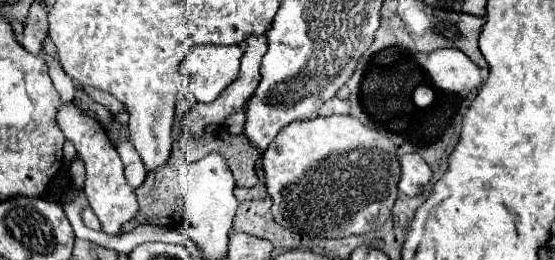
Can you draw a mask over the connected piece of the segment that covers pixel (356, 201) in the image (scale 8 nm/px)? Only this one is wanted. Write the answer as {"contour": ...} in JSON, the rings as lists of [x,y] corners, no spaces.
{"contour":[[[320,111],[316,119],[294,121],[282,129],[262,155],[266,191],[274,201],[274,219],[294,233],[324,239],[364,235],[380,229],[398,197],[398,177],[402,171],[398,169],[398,155],[389,134],[379,131],[367,113],[362,119],[354,119],[351,115],[320,115]]]}

